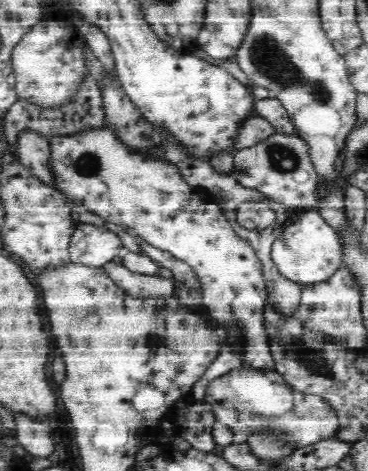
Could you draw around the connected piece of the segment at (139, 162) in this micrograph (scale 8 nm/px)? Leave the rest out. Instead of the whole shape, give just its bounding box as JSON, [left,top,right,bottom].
[46,126,276,370]

